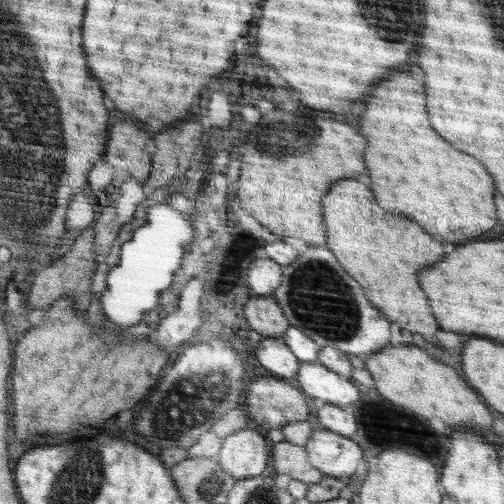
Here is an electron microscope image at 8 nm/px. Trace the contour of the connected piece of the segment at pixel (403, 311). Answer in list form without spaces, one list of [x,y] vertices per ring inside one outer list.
[[[368,174],[360,175],[358,181],[340,180],[328,190],[328,198],[324,198],[324,222],[328,222],[328,242],[325,245],[330,246],[332,252],[336,250],[336,258],[344,262],[344,270],[368,290],[368,298],[372,298],[392,322],[398,322],[400,328],[418,332],[424,340],[436,344],[434,334],[438,332],[438,322],[416,282],[416,272],[438,262],[444,256],[442,246],[412,220],[382,210],[370,188],[364,186],[372,186]]]

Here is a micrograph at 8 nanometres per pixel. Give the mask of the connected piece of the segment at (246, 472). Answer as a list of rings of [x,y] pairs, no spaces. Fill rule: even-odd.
[[[249,427],[223,439],[215,458],[224,473],[228,473],[234,479],[256,477],[268,466],[268,454],[264,446],[266,440],[258,432],[254,432],[254,428]]]

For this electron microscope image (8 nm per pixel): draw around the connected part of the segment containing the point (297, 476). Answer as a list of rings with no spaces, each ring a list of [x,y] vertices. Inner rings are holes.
[[[288,441],[275,444],[272,453],[274,470],[277,475],[288,475],[293,480],[307,483],[309,486],[323,481],[324,473],[308,463],[306,447]]]

